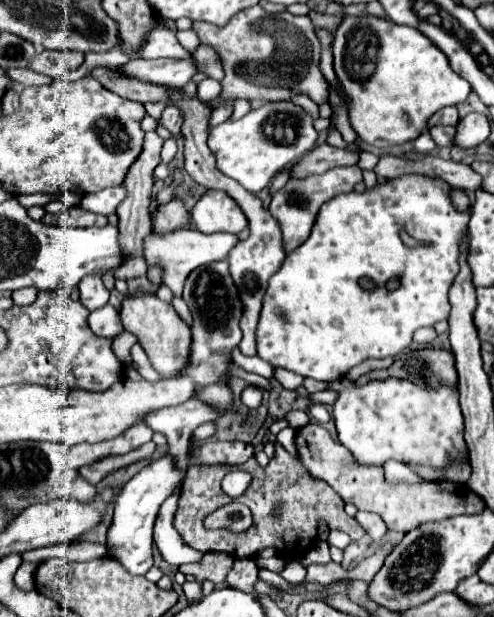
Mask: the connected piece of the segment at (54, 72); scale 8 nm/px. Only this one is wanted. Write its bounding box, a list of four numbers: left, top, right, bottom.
[30,51,84,79]

